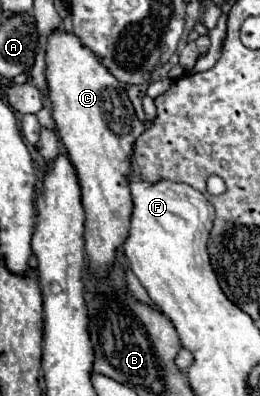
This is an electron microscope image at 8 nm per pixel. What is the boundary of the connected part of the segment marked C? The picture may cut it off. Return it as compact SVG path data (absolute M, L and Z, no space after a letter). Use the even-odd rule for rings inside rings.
M56 28L48 34L46 40L46 86L48 86L48 100L52 106L52 118L58 128L58 136L62 146L76 170L78 184L82 188L82 206L84 206L84 240L86 240L86 254L88 266L98 274L104 274L106 268L114 262L116 248L126 240L128 226L130 226L130 210L132 198L126 186L126 172L130 172L130 154L132 146L142 134L144 126L136 118L132 102L126 96L126 86L118 82L110 70L102 64L100 56L84 46L84 42L62 28Z

